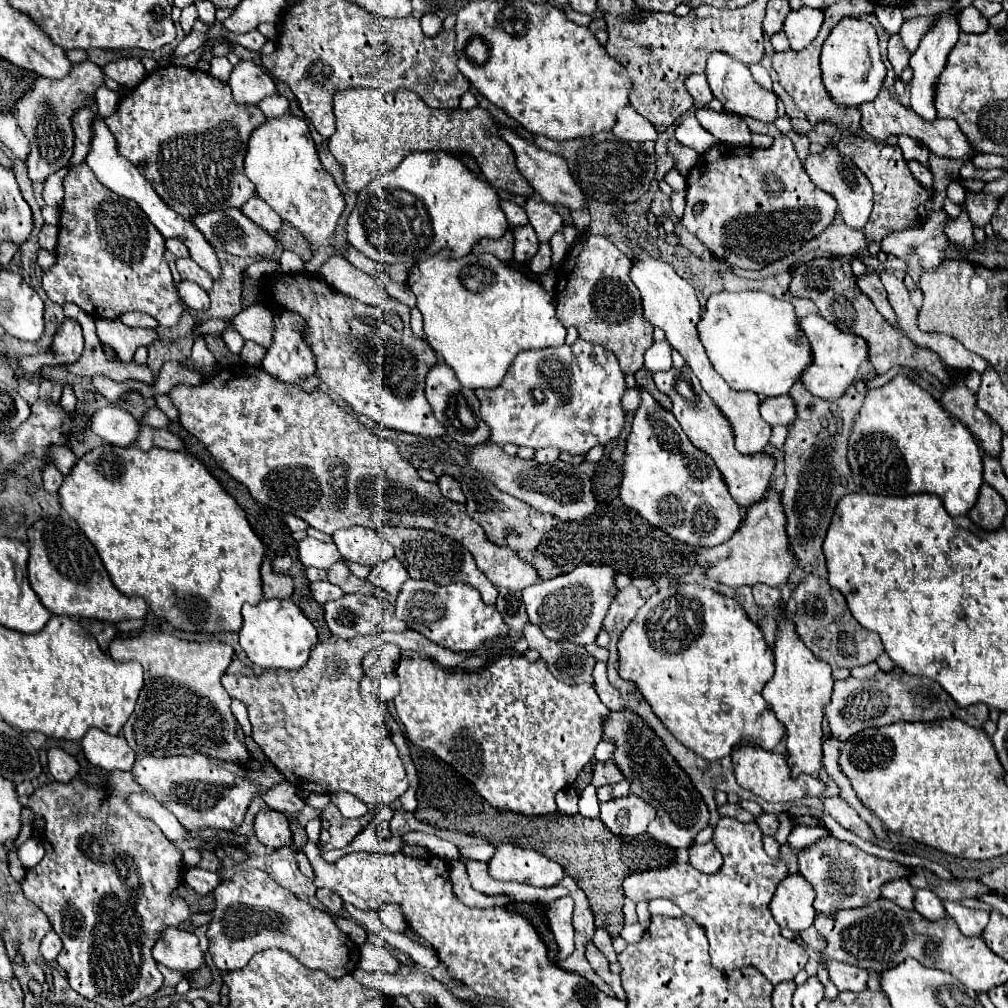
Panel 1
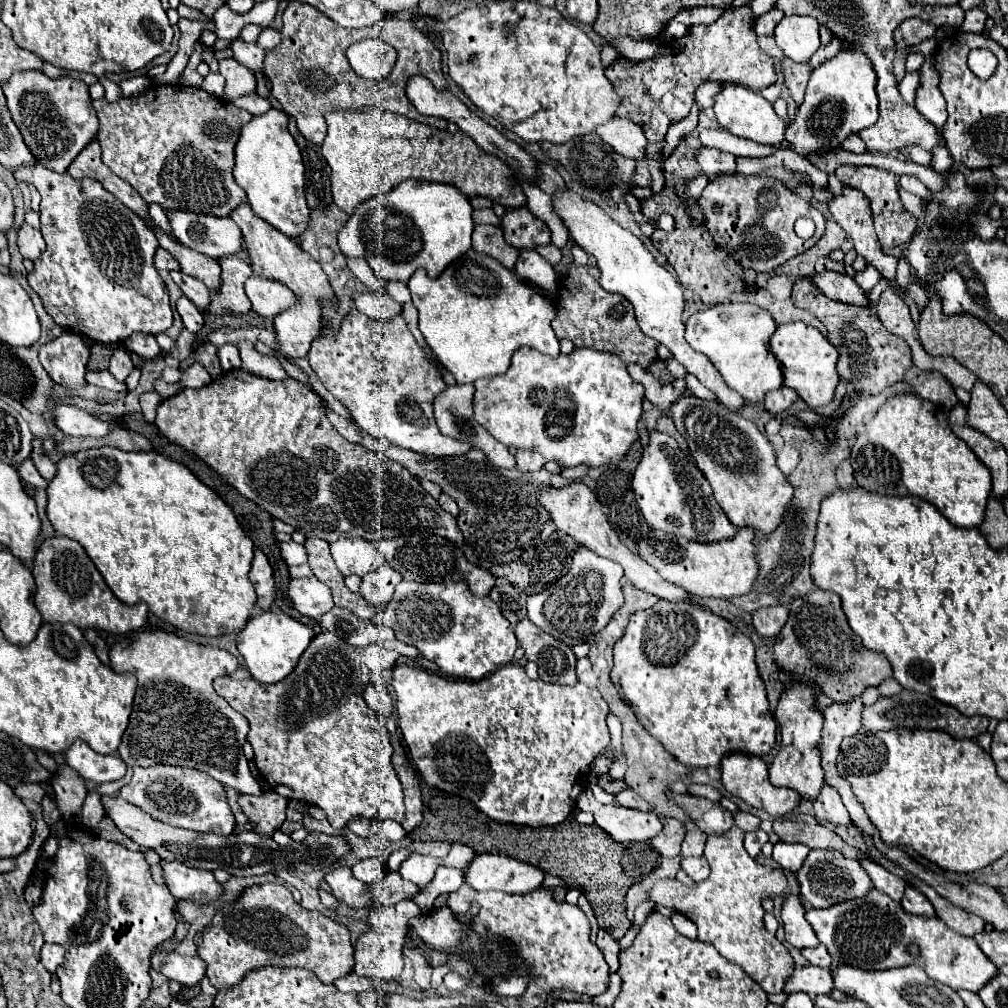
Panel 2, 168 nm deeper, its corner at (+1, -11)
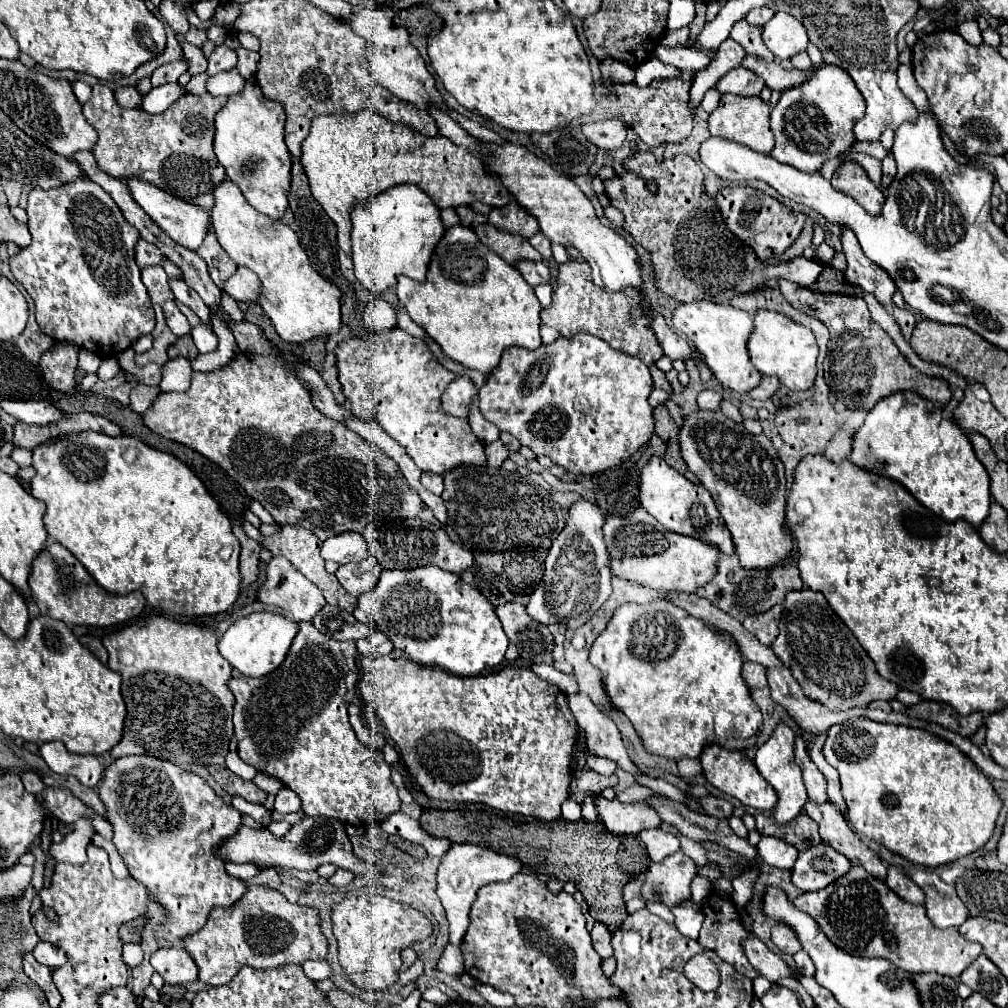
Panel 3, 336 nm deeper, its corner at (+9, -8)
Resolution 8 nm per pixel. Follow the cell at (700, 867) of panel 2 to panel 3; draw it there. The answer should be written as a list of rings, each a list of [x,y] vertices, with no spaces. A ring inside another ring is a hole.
[[[684,852],[666,856],[662,862],[652,862],[642,890],[626,906],[628,912],[636,912],[646,906],[646,902],[660,902],[670,910],[682,906],[690,898],[690,884],[696,876],[696,866],[692,858]]]

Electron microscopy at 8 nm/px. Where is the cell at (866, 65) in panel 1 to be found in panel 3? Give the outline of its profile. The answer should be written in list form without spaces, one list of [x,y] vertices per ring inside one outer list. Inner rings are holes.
[[[824,66],[812,74],[802,86],[784,90],[772,110],[772,132],[776,146],[772,156],[778,162],[790,164],[800,172],[818,172],[822,164],[836,158],[856,144],[854,124],[864,114],[864,98],[852,78],[836,66]]]

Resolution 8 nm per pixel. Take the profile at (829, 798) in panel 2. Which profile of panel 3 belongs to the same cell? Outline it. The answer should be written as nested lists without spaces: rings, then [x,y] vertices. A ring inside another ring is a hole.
[[[796,736],[794,754],[796,754],[796,762],[798,762],[798,766],[802,768],[802,774],[804,774],[804,784],[806,784],[806,790],[808,790],[808,798],[814,800],[814,802],[826,802],[826,798],[828,798],[826,780],[822,778],[822,772],[816,768],[816,764],[810,760],[802,736]]]

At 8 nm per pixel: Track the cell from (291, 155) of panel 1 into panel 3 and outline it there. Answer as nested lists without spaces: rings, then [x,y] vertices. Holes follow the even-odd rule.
[[[254,78],[246,80],[244,90],[240,94],[230,96],[226,106],[220,108],[214,116],[214,126],[216,126],[214,152],[216,152],[218,162],[226,168],[226,176],[238,184],[238,188],[242,190],[244,198],[250,202],[252,208],[256,208],[258,212],[262,212],[274,220],[282,218],[284,210],[288,208],[288,192],[290,192],[292,160],[290,160],[290,154],[284,144],[284,118],[286,118],[284,106],[276,100],[266,98]]]

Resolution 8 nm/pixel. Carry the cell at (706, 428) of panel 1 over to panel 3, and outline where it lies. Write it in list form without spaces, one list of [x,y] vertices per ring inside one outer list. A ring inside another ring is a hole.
[[[700,410],[686,416],[684,426],[680,428],[680,448],[688,468],[698,476],[700,484],[712,494],[736,546],[736,554],[740,558],[740,566],[744,570],[770,570],[774,566],[784,564],[794,550],[794,542],[790,534],[782,534],[784,510],[786,510],[786,476],[784,464],[778,458],[778,452],[768,438],[768,446],[762,442],[764,436],[750,434],[742,424],[732,422],[720,410]]]

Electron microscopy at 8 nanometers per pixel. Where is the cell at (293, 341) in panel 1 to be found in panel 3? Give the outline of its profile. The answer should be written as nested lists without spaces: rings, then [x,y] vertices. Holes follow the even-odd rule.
[[[228,178],[214,188],[210,224],[228,256],[238,266],[246,266],[256,272],[260,280],[258,304],[272,320],[282,340],[290,344],[302,344],[340,330],[340,290],[312,268],[308,254],[300,246],[294,230],[280,220],[258,214],[258,210],[254,210],[242,198],[238,186],[234,186],[234,182]]]

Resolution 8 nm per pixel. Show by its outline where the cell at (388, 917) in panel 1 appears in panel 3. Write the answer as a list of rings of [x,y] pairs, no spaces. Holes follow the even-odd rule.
[[[378,894],[348,896],[332,906],[332,932],[338,942],[338,962],[344,976],[358,988],[380,992],[398,980],[402,950],[432,934],[430,920],[416,908]]]

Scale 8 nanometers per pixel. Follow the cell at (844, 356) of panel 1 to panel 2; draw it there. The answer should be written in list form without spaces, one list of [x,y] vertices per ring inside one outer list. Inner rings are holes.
[[[804,323],[780,325],[770,339],[770,347],[778,357],[778,361],[782,363],[784,385],[796,389],[796,393],[806,401],[808,407],[816,409],[832,403],[836,385],[840,383],[840,375],[836,371],[840,355],[838,349],[816,327]]]

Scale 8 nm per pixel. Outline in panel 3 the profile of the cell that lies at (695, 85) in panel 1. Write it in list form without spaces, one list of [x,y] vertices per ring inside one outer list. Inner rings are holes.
[[[740,66],[730,70],[726,76],[720,78],[720,82],[716,84],[716,90],[720,92],[732,92],[732,94],[740,94],[740,96],[758,96],[764,88],[764,80],[754,74],[752,70]]]

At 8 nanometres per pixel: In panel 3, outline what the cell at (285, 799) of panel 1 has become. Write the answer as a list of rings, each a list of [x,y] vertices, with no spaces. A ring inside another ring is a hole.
[[[150,616],[106,634],[102,642],[110,654],[108,668],[122,676],[122,696],[128,708],[124,738],[110,752],[112,758],[146,754],[200,766],[224,766],[228,742],[234,734],[234,694],[228,688],[232,666],[216,648],[216,630]],[[125,659],[132,664],[123,664]]]

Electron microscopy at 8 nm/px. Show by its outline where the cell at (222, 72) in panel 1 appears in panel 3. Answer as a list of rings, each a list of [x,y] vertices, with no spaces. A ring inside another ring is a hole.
[[[236,68],[226,70],[222,74],[214,74],[208,78],[208,92],[212,96],[230,96],[238,94],[244,86],[244,78],[238,74]]]

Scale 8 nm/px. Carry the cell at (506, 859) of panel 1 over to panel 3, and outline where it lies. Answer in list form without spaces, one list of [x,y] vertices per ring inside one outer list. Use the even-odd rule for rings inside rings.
[[[452,844],[450,846],[450,850],[442,856],[442,864],[440,864],[438,876],[436,876],[436,882],[438,882],[436,892],[438,892],[438,898],[442,900],[442,906],[446,908],[446,916],[450,922],[450,944],[460,946],[460,942],[466,934],[466,928],[468,928],[468,920],[464,920],[464,918],[468,916],[470,904],[476,898],[476,892],[490,882],[510,880],[512,876],[516,876],[520,872],[520,868],[522,868],[522,864],[516,858],[492,852],[482,846],[472,846],[472,844]]]

